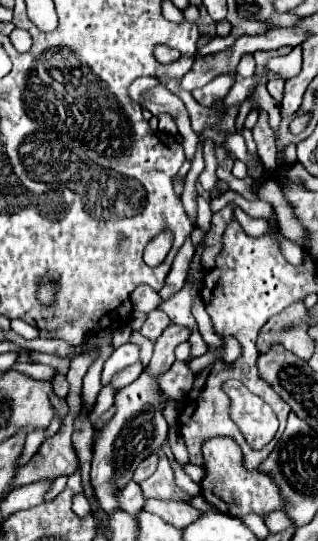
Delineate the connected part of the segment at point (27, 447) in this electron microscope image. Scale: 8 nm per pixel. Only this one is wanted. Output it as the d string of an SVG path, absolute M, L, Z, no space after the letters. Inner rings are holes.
M36 430L27 434L22 452L22 457L18 464L20 466L25 465L30 461L34 454L38 451L42 441L44 439L45 430Z

